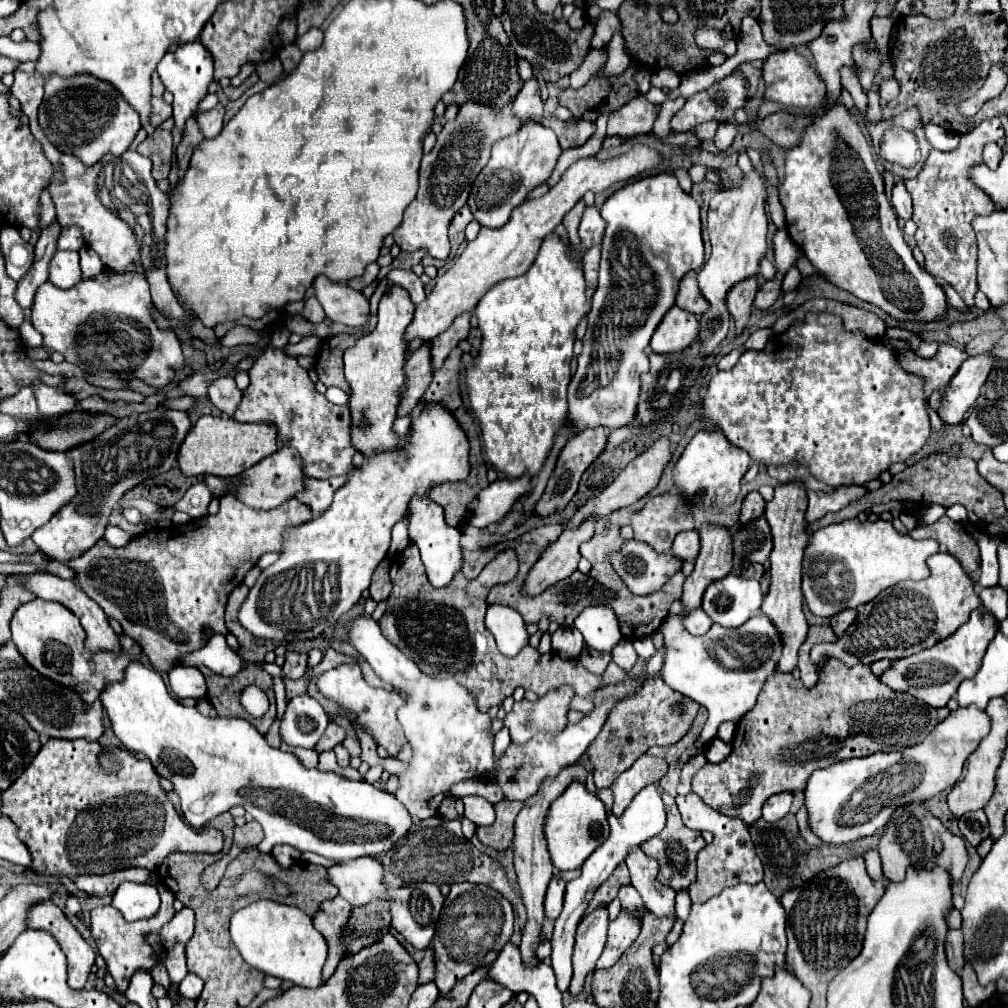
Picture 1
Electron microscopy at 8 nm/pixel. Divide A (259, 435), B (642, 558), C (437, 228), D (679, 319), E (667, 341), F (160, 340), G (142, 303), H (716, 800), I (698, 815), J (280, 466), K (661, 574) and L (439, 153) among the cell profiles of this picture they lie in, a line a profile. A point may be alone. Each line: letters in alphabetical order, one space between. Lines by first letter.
A
B K
C L
D E
F G
H
I
J

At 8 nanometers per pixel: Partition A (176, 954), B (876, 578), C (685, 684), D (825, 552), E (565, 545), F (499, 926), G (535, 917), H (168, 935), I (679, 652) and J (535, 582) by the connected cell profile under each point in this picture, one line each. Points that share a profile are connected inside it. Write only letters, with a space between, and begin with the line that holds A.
A
B D
C I
E J
F
G
H

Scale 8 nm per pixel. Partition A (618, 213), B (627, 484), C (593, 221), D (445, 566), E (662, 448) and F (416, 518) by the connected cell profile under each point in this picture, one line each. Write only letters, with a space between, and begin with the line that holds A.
A
B E
C
D F

